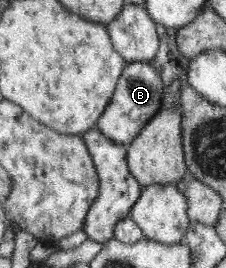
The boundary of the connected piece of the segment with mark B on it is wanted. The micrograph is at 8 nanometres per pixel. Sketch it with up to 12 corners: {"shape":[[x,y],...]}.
{"shape":[[128,63],[97,126],[129,146],[163,108],[156,66]]}

